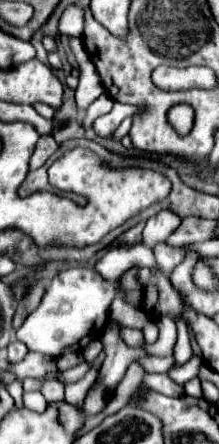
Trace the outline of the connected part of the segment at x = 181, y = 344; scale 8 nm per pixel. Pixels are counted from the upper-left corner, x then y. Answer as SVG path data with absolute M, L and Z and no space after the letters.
M181 318L175 319L177 326L177 344L175 344L175 360L177 360L177 366L179 364L185 364L189 358L191 358L191 344L188 331L188 325Z

